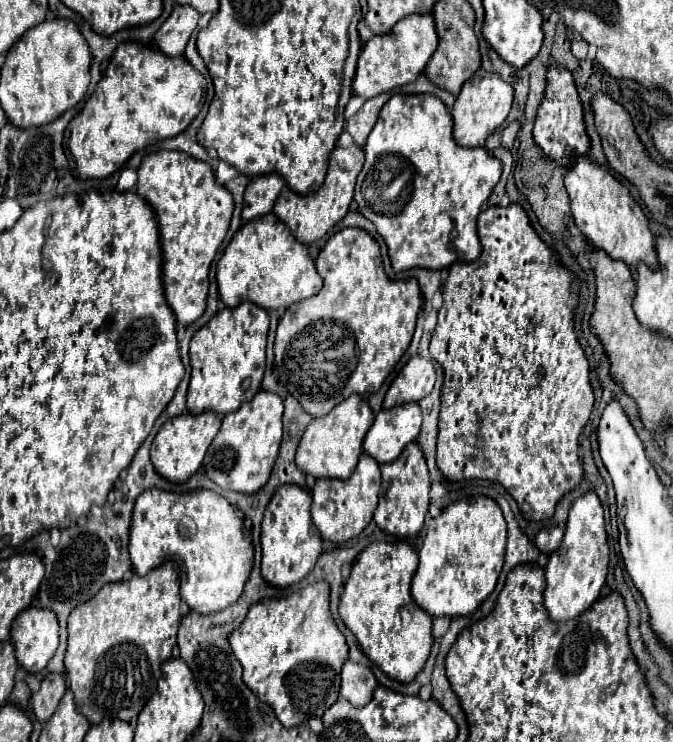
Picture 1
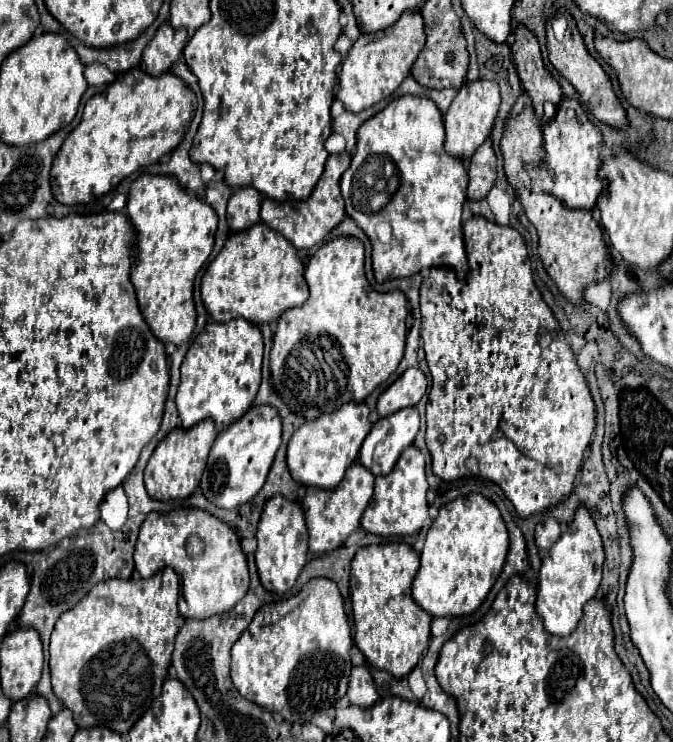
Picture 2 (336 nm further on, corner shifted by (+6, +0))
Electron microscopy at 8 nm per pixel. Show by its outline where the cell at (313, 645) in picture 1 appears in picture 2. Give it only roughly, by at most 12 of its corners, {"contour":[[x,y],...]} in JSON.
{"contour":[[337,584],[259,608],[231,648],[239,694],[287,722],[347,692]]}

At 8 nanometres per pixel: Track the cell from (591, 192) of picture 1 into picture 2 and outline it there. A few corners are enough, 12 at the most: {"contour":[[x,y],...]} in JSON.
{"contour":[[577,100],[543,126],[535,188],[593,210],[603,136]]}

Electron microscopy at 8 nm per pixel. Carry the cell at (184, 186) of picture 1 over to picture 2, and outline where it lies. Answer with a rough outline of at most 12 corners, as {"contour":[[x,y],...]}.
{"contour":[[139,176],[131,282],[149,328],[181,344],[215,210],[171,176]]}

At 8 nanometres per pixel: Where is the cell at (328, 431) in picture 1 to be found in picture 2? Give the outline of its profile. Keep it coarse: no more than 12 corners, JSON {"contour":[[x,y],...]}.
{"contour":[[343,404],[305,422],[287,446],[291,476],[335,488],[369,430],[369,408]]}

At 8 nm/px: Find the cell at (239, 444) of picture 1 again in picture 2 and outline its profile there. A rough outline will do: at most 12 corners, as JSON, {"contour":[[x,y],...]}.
{"contour":[[251,406],[219,432],[201,478],[225,510],[263,488],[279,412]]}

